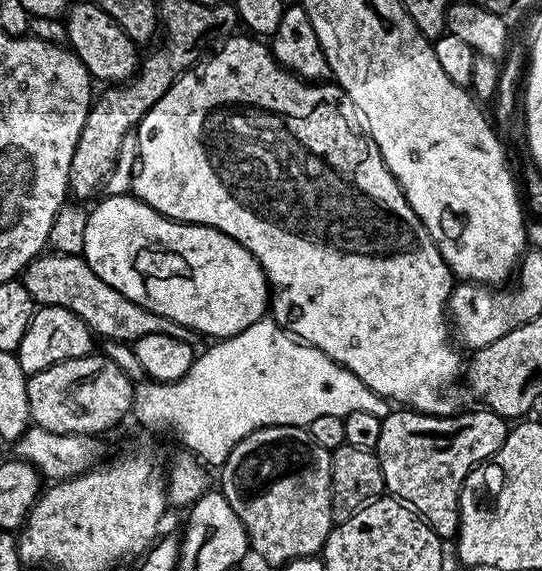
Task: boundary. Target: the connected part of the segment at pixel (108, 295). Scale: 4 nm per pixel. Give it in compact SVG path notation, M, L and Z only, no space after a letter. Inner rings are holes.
M41 253L24 269L22 283L37 305L58 305L78 314L87 323L88 328L99 337L102 335L110 340L133 344L147 334L168 334L170 338L178 338L178 342L189 342L194 336L192 329L182 326L182 322L174 322L160 314L154 314L153 311L138 306L136 302L118 293L118 290L107 285L94 270L91 270L81 255Z

